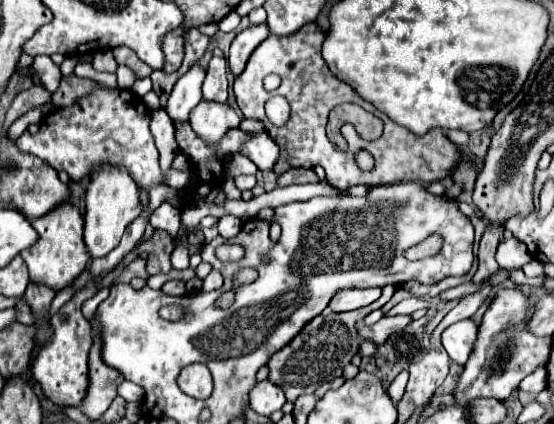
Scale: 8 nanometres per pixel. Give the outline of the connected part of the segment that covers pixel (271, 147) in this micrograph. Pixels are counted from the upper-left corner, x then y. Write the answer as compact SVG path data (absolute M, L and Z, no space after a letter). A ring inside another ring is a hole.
M266 132L254 134L254 138L248 140L240 152L264 172L272 172L274 164L278 162L278 144L274 144Z

